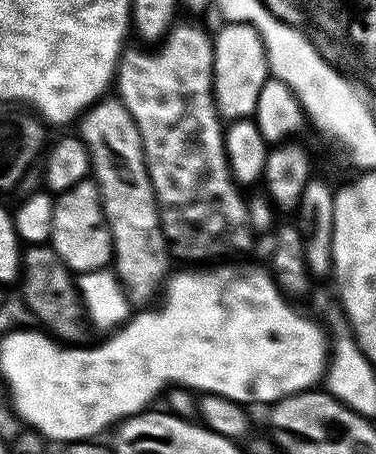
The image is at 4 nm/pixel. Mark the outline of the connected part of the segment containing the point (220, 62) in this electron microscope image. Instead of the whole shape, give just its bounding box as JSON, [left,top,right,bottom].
[213,22,269,120]

